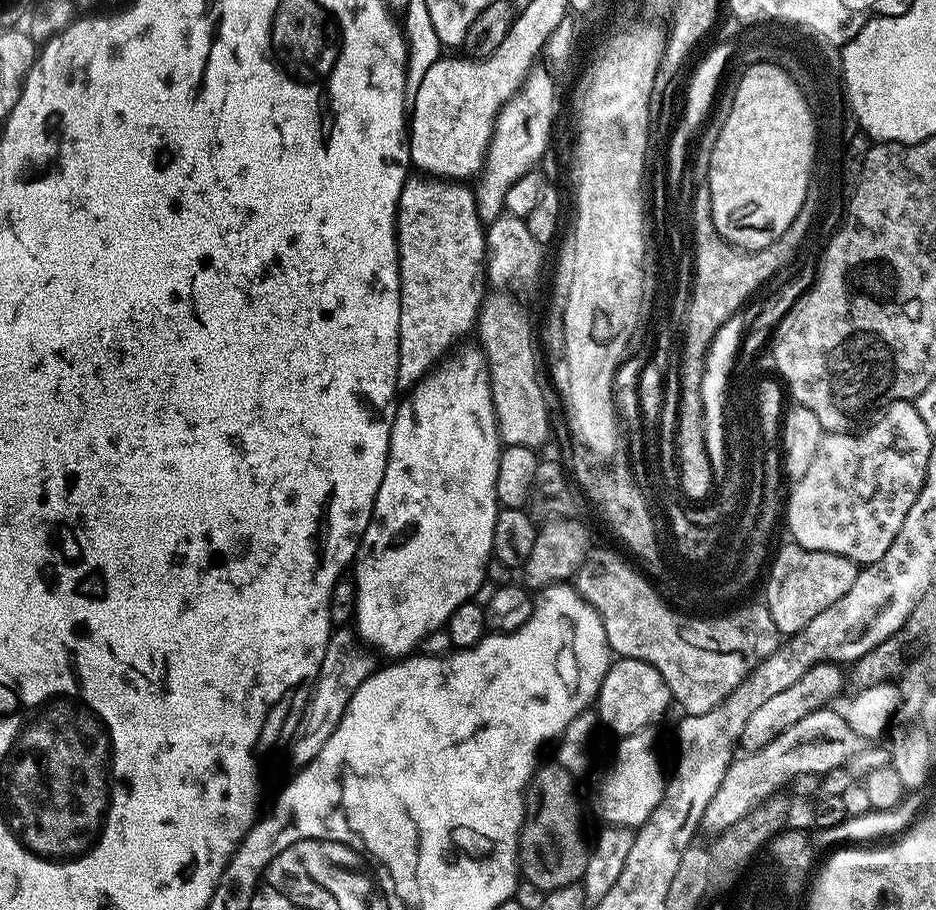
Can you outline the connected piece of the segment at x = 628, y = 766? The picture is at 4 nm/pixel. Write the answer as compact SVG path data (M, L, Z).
M655 727L643 728L615 741L612 765L600 784L600 808L604 811L604 820L611 825L635 830L648 821L658 802L662 802L666 772L660 769L660 760L656 757L656 731Z

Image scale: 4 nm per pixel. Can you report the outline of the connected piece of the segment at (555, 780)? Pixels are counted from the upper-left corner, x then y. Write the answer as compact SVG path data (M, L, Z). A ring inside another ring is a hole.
M541 763L533 775L530 791L526 796L527 811L524 814L524 829L520 832L520 870L523 879L529 880L540 894L562 890L562 886L579 884L584 878L590 844L589 841L588 844L584 841L584 816L580 813L576 779L573 772L558 763Z

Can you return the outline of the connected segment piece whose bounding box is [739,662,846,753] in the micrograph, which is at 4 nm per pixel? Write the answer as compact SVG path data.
M836 662L816 664L810 670L806 670L806 674L802 674L802 678L794 682L794 686L771 696L761 708L754 710L754 714L750 714L750 719L742 729L739 747L745 753L762 750L767 743L788 730L798 719L805 718L811 711L827 708L831 700L839 696L846 686L846 676L842 670L840 673L840 668L841 665Z

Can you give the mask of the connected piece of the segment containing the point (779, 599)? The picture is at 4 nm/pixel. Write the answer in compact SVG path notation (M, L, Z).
M795 542L787 543L777 552L775 549L771 557L770 567L766 572L768 585L765 586L762 597L763 603L770 610L770 618L774 618L774 626L778 626L781 637L784 638L810 626L810 621L818 618L822 610L834 606L834 602L838 602L838 598L842 598L842 594L846 594L846 590L854 586L858 571L858 565L845 556L810 550Z

